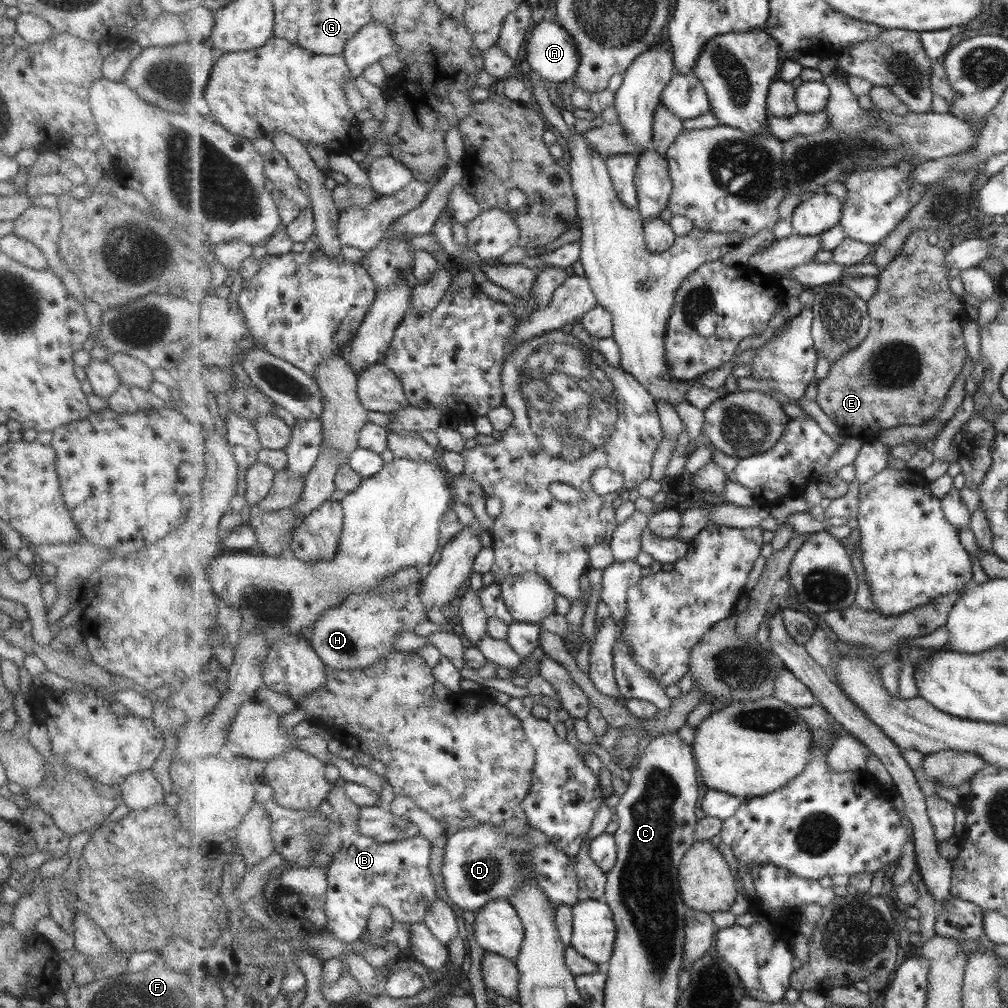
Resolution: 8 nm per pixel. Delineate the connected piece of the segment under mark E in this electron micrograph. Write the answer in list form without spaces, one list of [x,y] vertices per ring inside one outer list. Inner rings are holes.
[[[923,229],[913,233],[907,243],[903,247],[901,254],[891,263],[886,266],[884,271],[878,277],[879,288],[873,295],[873,298],[868,301],[868,309],[872,318],[870,324],[869,336],[856,348],[848,350],[839,360],[836,360],[830,368],[830,372],[826,378],[817,380],[818,393],[815,401],[830,420],[841,430],[841,434],[845,437],[857,438],[863,444],[872,443],[877,440],[884,430],[891,430],[903,425],[923,426],[925,423],[934,420],[934,416],[938,414],[943,403],[947,400],[951,388],[959,379],[959,375],[963,373],[966,366],[966,360],[969,357],[969,350],[964,335],[965,325],[970,322],[967,317],[967,306],[963,306],[962,297],[955,295],[949,290],[949,267],[946,265],[945,259],[947,251],[940,246],[931,245],[927,242],[927,237],[931,232],[923,231]]]

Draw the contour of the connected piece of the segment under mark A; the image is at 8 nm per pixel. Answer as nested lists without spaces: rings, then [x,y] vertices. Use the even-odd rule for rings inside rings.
[[[540,20],[533,26],[533,30],[529,34],[528,43],[526,44],[527,61],[530,68],[543,80],[551,83],[565,84],[571,82],[578,73],[581,62],[581,54],[579,54],[576,40],[570,35],[570,31],[566,29],[557,20],[547,21]]]

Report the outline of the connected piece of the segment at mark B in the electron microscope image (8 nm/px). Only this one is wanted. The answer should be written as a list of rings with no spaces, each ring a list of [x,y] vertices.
[[[355,832],[345,838],[339,855],[330,864],[328,874],[328,891],[325,896],[328,923],[335,937],[344,942],[355,942],[366,932],[368,920],[374,906],[383,905],[390,910],[397,923],[423,923],[429,909],[438,901],[437,884],[429,868],[431,860],[431,842],[422,835],[396,840],[379,842],[374,838]]]

